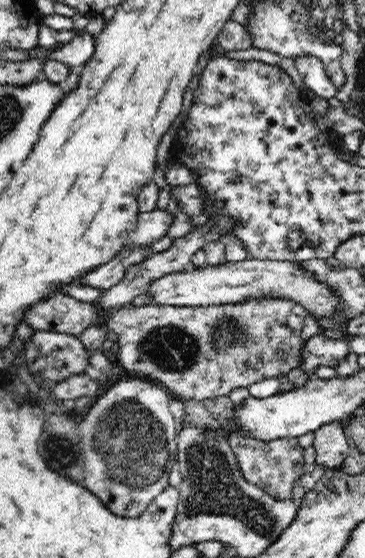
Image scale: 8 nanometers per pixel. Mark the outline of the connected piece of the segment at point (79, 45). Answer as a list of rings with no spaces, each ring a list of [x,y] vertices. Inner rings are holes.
[[[87,31],[76,32],[74,39],[70,43],[65,43],[47,55],[46,61],[61,61],[70,68],[84,65],[94,53],[95,36]]]

